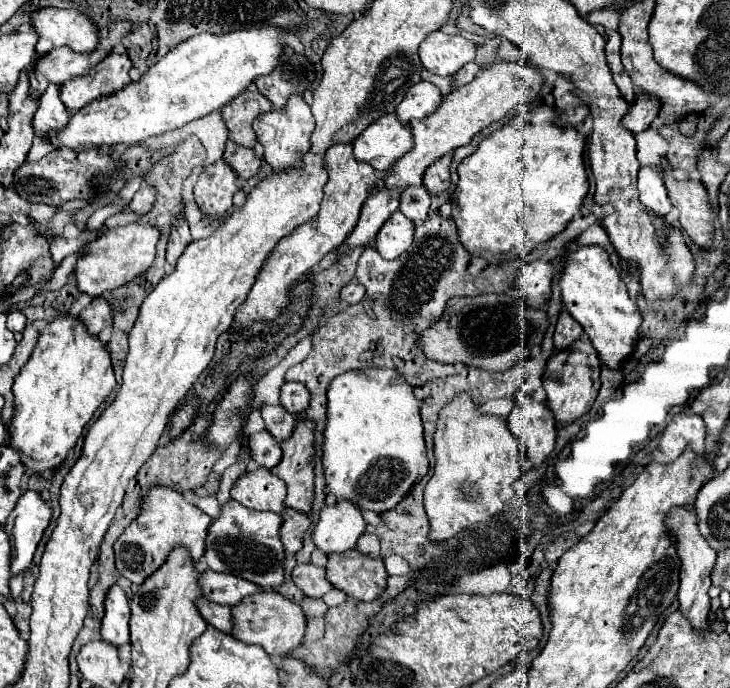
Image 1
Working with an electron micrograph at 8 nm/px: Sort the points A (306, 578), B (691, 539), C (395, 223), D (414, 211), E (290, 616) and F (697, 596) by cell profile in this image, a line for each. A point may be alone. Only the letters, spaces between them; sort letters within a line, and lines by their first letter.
A
B F
C
D
E

